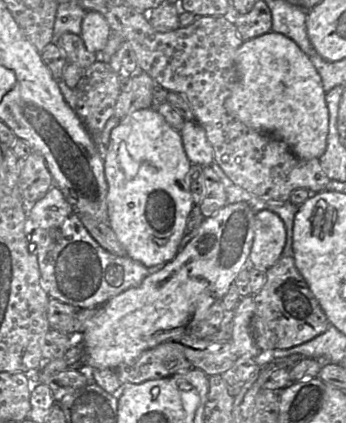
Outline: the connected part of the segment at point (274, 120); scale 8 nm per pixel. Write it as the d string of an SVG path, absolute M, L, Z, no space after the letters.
M270 31L242 43L236 54L238 78L224 107L233 118L283 141L295 156L309 160L325 152L329 128L326 92L317 69L295 41Z

